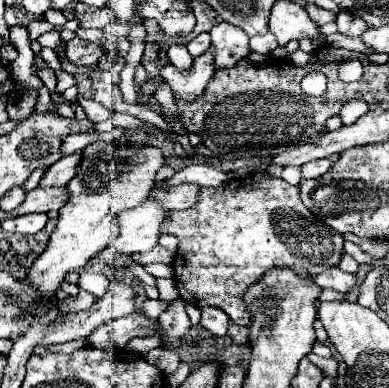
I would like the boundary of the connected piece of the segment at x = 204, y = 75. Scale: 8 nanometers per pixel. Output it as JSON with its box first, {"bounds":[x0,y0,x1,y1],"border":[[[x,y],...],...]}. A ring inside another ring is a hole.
{"bounds":[161,46,215,100],"border":[[[211,46],[205,54],[193,58],[193,66],[189,70],[177,70],[173,64],[163,66],[161,78],[171,86],[175,98],[193,100],[203,94],[213,72],[215,72],[215,60],[213,60],[213,46]]]}

